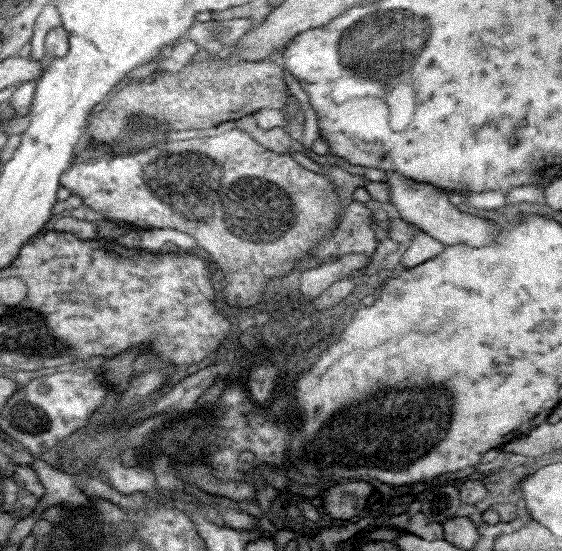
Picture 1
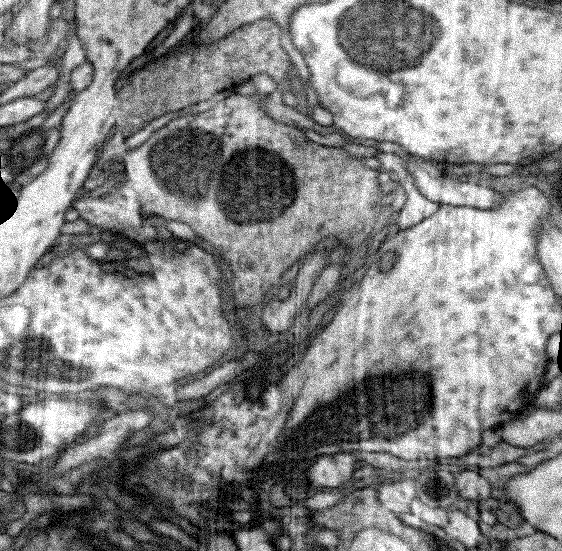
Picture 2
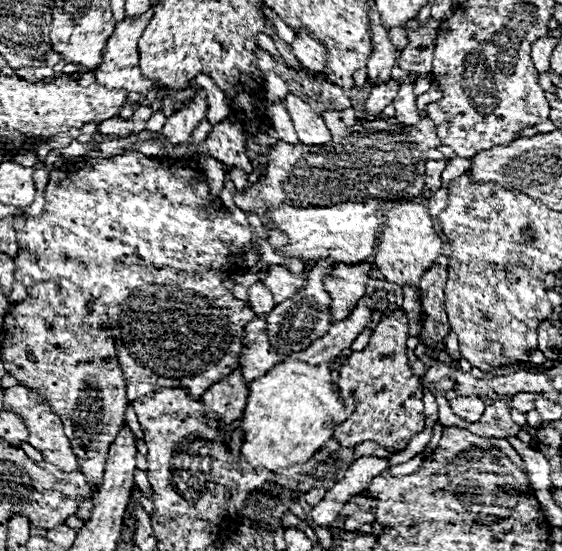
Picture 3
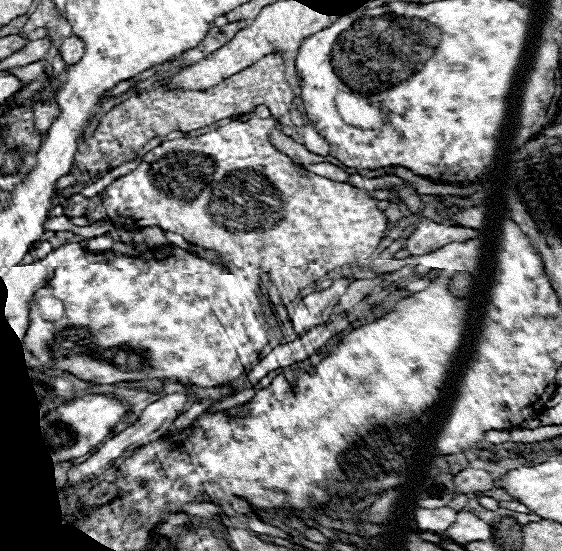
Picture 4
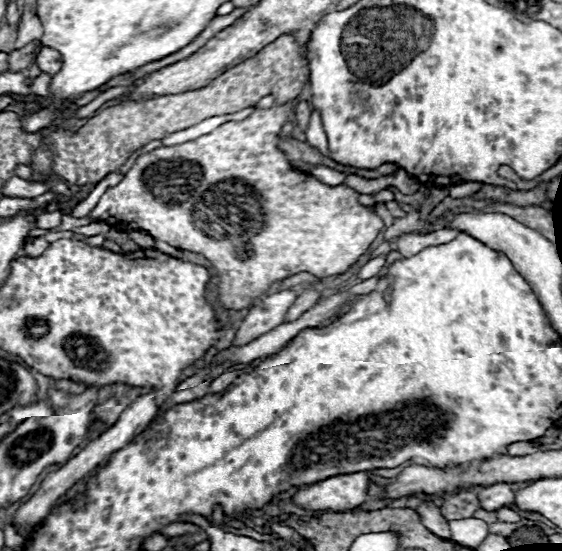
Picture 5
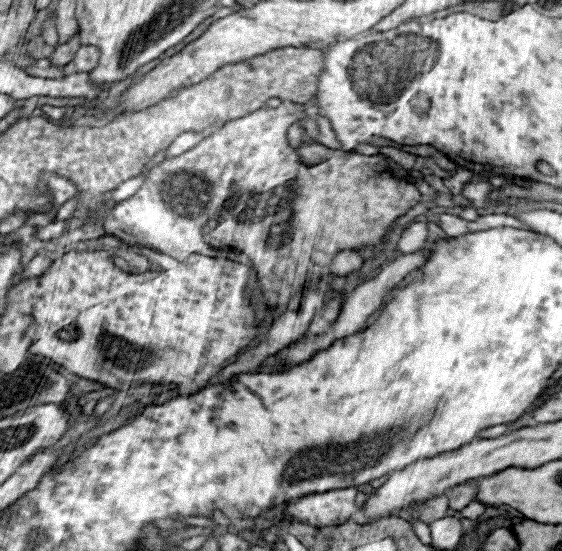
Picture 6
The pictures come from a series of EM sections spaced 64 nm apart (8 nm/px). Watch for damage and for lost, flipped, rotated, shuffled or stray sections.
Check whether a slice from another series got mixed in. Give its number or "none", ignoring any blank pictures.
3

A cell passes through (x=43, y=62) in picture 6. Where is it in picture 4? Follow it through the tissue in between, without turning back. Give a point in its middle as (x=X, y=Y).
(x=0, y=49)

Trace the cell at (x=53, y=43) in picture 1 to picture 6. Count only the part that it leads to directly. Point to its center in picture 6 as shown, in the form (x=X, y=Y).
(x=86, y=59)

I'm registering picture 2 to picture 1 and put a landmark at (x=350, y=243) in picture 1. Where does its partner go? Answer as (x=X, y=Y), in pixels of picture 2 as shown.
(x=352, y=213)

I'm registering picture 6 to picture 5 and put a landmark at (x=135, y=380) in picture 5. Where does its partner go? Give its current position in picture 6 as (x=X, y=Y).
(x=163, y=375)

